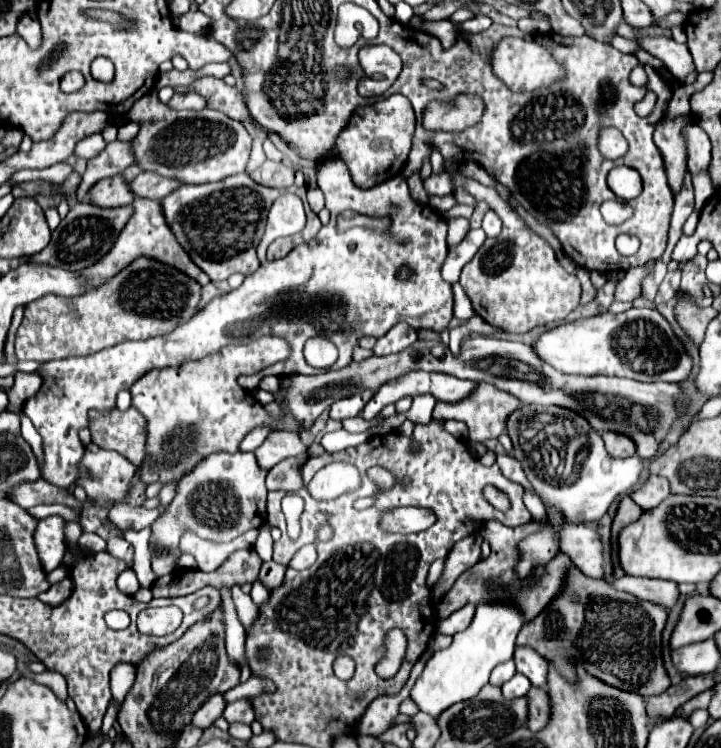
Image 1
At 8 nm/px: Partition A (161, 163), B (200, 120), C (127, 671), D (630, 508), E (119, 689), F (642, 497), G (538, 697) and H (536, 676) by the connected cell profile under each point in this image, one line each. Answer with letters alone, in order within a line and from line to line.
A B
C E
D
F
G
H

